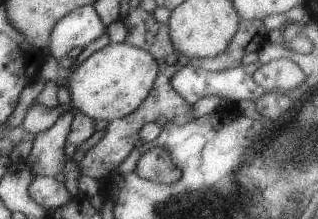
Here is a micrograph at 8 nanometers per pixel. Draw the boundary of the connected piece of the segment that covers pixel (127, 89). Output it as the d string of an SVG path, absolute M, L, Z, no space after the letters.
M111 42L104 48L92 53L90 57L75 67L71 66L69 69L59 67L58 74L60 76L53 81L56 81L58 86L68 88L71 105L74 109L83 112L95 121L105 119L105 121L110 122L133 113L143 103L143 100L149 95L153 83L155 83L157 73L159 73L159 66L151 53L147 53L143 49L137 49L137 47L131 47L125 42Z

